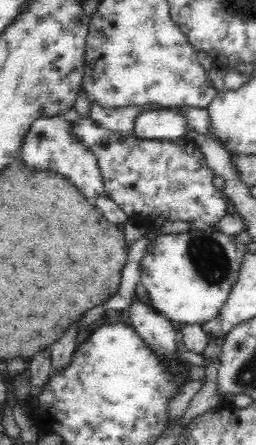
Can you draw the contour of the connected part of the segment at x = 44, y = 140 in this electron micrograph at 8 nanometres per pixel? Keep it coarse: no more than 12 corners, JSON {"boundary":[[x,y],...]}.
{"boundary":[[63,114],[32,123],[20,159],[104,194],[98,156]]}

